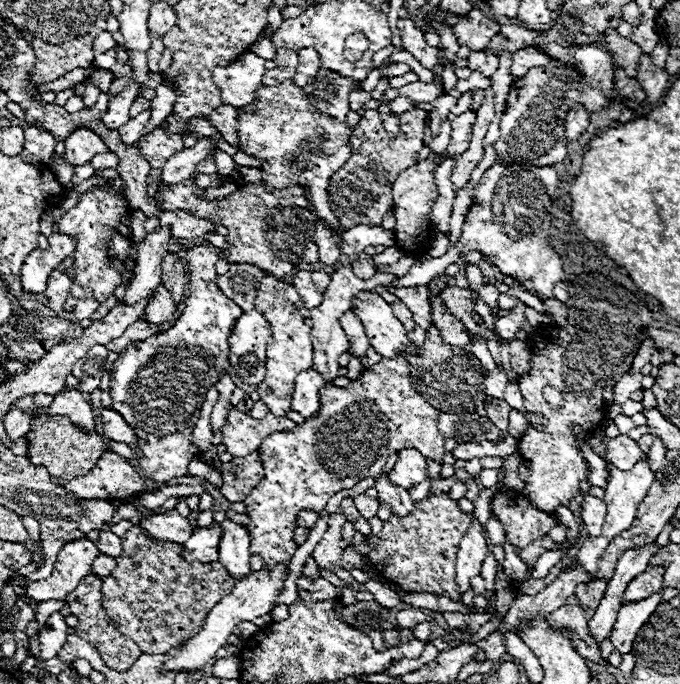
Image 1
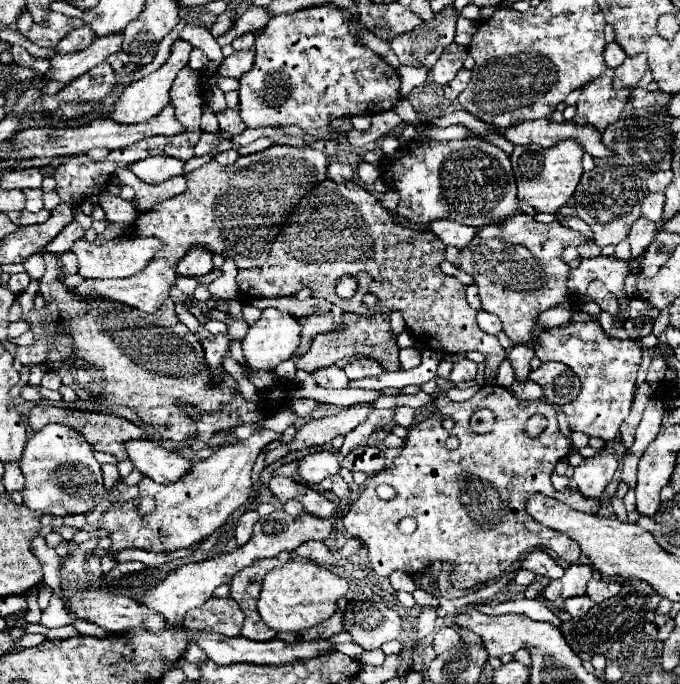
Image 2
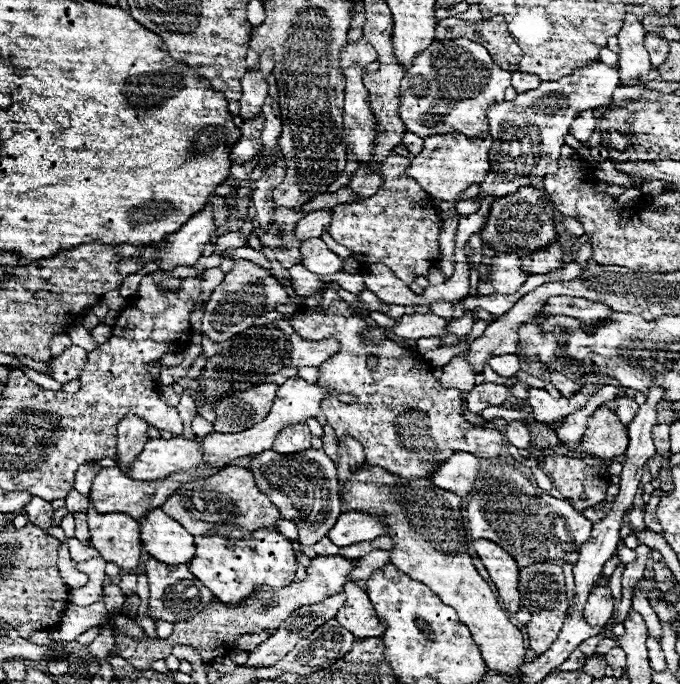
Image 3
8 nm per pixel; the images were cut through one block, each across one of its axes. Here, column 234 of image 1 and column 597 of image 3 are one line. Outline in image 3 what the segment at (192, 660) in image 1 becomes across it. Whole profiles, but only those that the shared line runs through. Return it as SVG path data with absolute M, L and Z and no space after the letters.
M598 584L596 588L592 588L588 602L586 602L586 610L584 610L584 618L588 620L588 624L602 628L606 624L606 620L610 618L614 610L612 604L612 590L608 584Z

